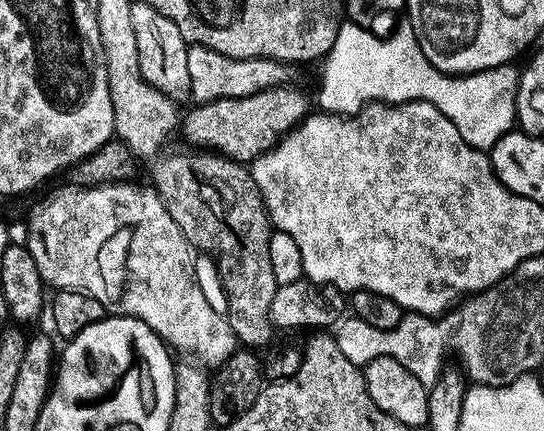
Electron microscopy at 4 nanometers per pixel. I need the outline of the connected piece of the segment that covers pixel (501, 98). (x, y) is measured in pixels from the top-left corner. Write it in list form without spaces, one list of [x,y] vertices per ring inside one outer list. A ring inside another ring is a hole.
[[[349,21],[343,22],[336,33],[330,54],[322,67],[322,88],[318,103],[331,115],[356,115],[367,103],[411,103],[414,99],[428,101],[460,129],[460,137],[468,145],[489,152],[500,137],[515,130],[516,97],[519,68],[510,63],[489,67],[474,75],[446,75],[424,57],[424,49],[416,41],[409,21],[391,33],[387,39],[373,35],[373,30]],[[326,63],[326,64],[325,64]]]

